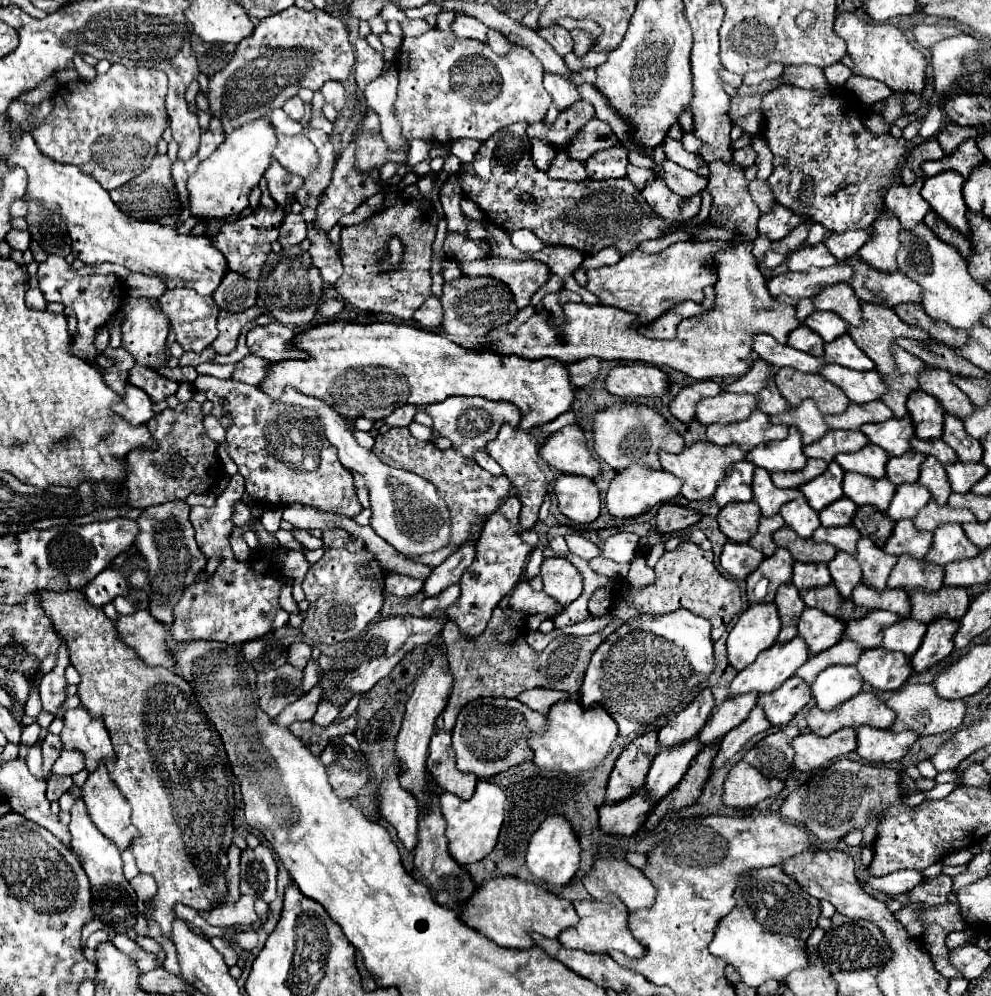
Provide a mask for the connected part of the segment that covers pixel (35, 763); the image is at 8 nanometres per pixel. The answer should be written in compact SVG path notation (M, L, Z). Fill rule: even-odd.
M21 745L19 757L27 761L29 771L31 771L35 777L43 779L43 777L41 777L41 775L43 775L43 769L41 769L41 749L39 749L39 747L25 747L25 745Z

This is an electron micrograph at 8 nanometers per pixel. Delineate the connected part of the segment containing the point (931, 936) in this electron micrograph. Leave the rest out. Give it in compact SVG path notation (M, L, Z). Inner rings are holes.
M946 903L943 905L937 905L937 907L927 907L921 917L919 917L925 925L925 933L923 933L923 939L925 939L925 947L927 951L931 953L931 959L935 963L935 969L947 977L947 979L953 979L953 977L961 977L957 973L957 969L951 967L949 959L947 959L947 953L949 949L945 947L945 937L951 933L951 931L963 931L965 929L965 921L961 917L961 911L959 906L953 903Z

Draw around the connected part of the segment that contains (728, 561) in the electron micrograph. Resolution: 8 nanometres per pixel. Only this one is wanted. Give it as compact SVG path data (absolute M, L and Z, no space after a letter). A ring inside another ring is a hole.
M727 541L721 553L721 567L735 579L747 579L763 559L765 555L749 543Z

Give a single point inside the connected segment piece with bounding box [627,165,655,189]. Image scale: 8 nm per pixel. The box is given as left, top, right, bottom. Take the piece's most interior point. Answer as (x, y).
(639, 176)

